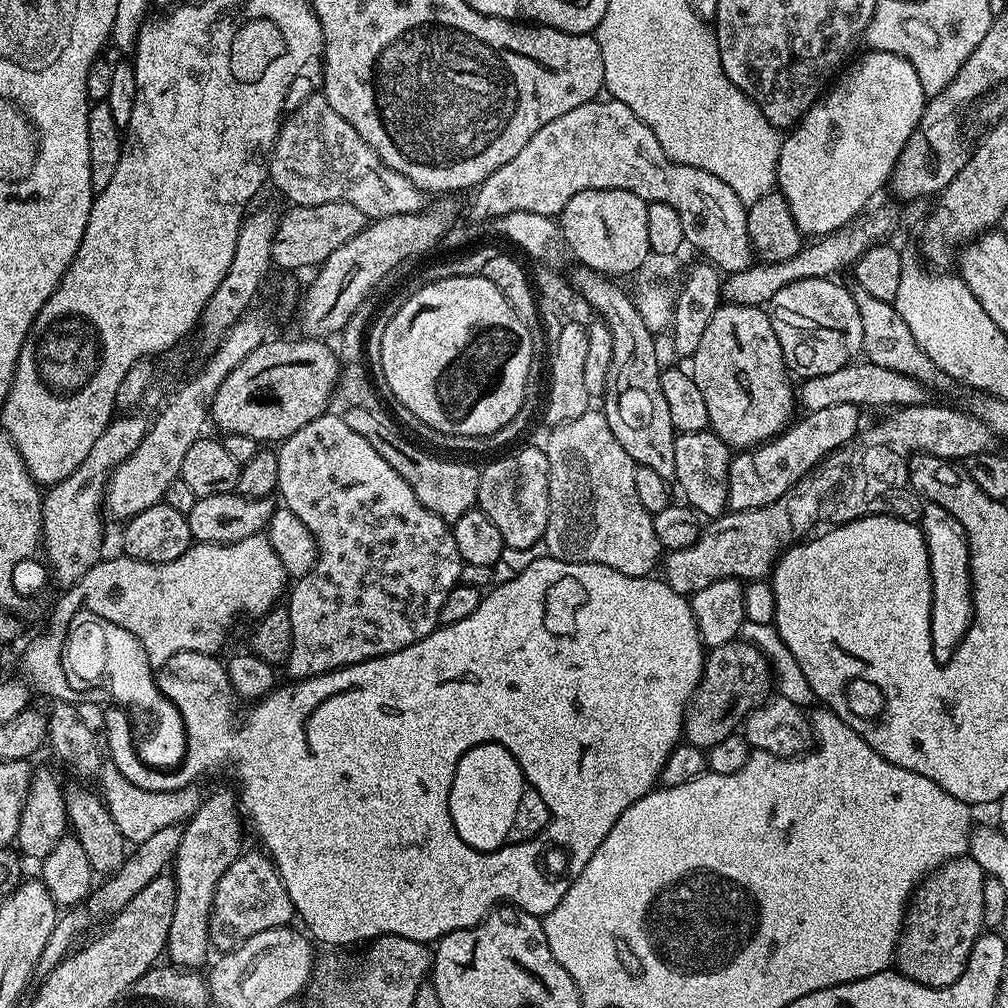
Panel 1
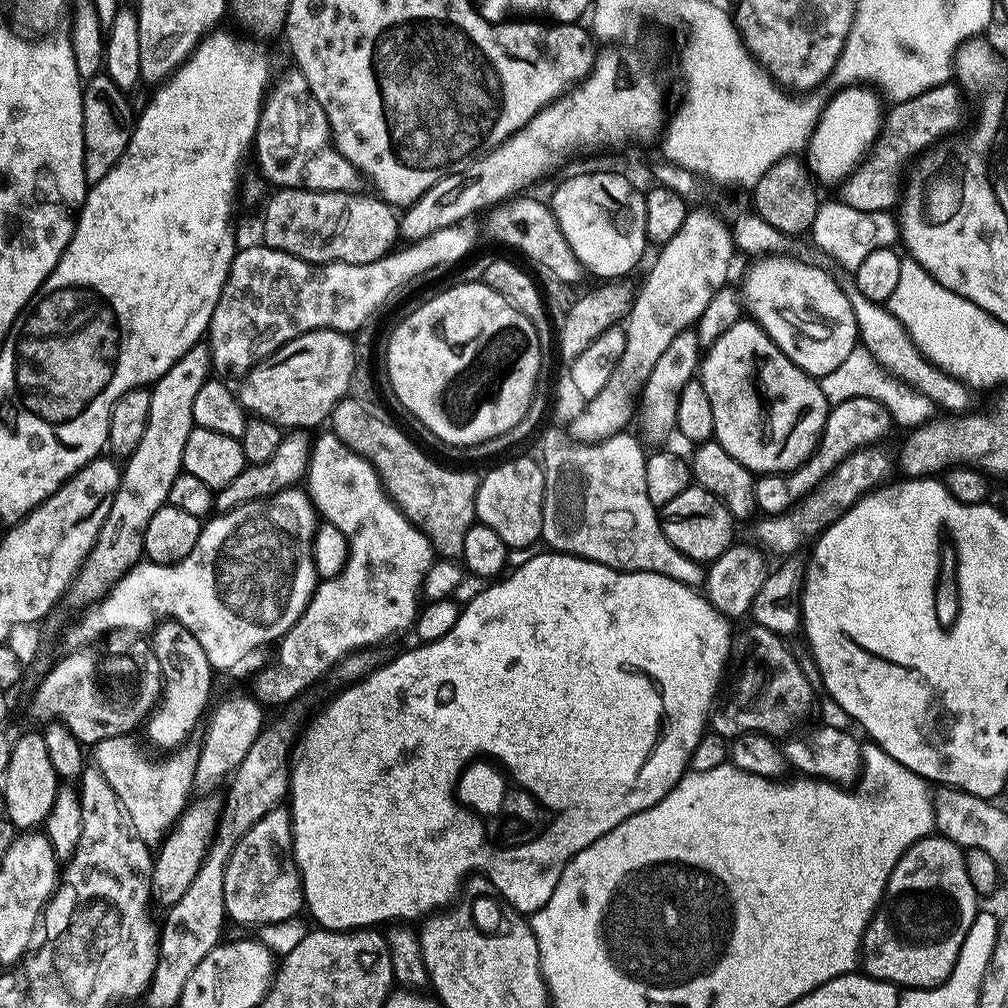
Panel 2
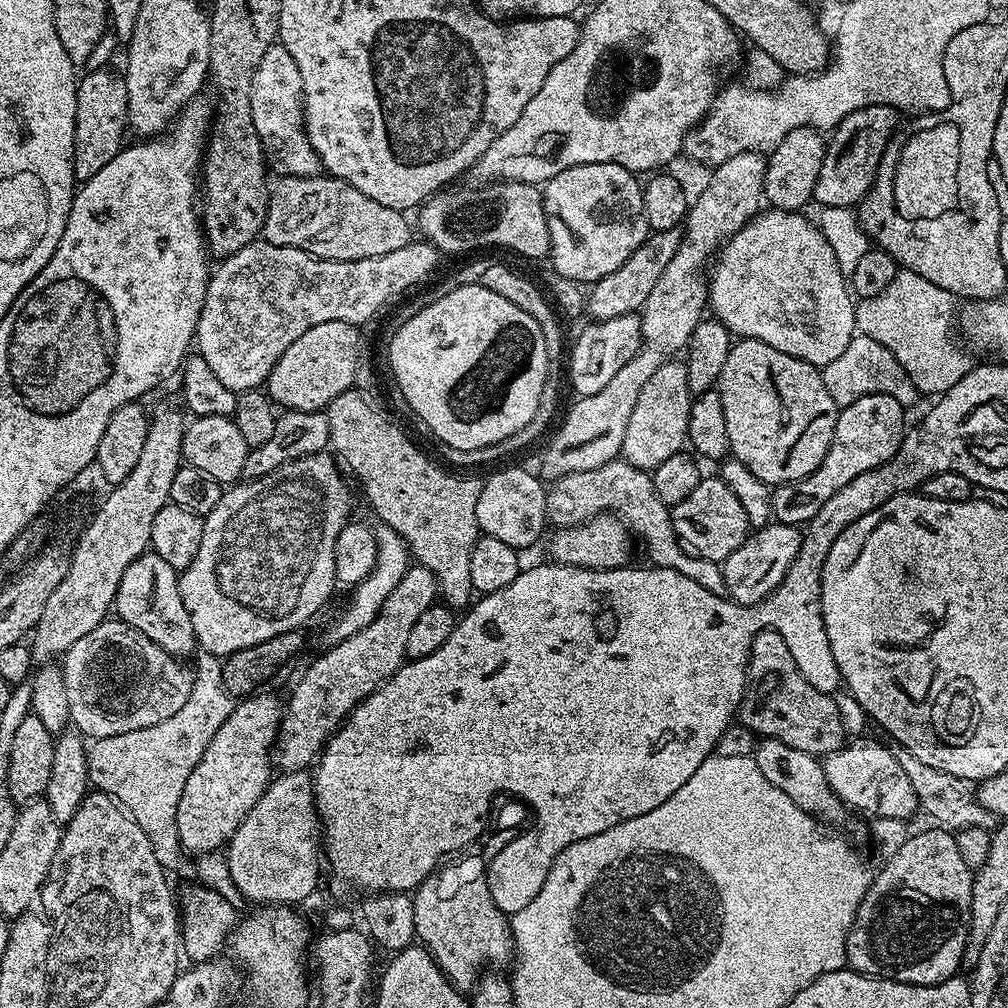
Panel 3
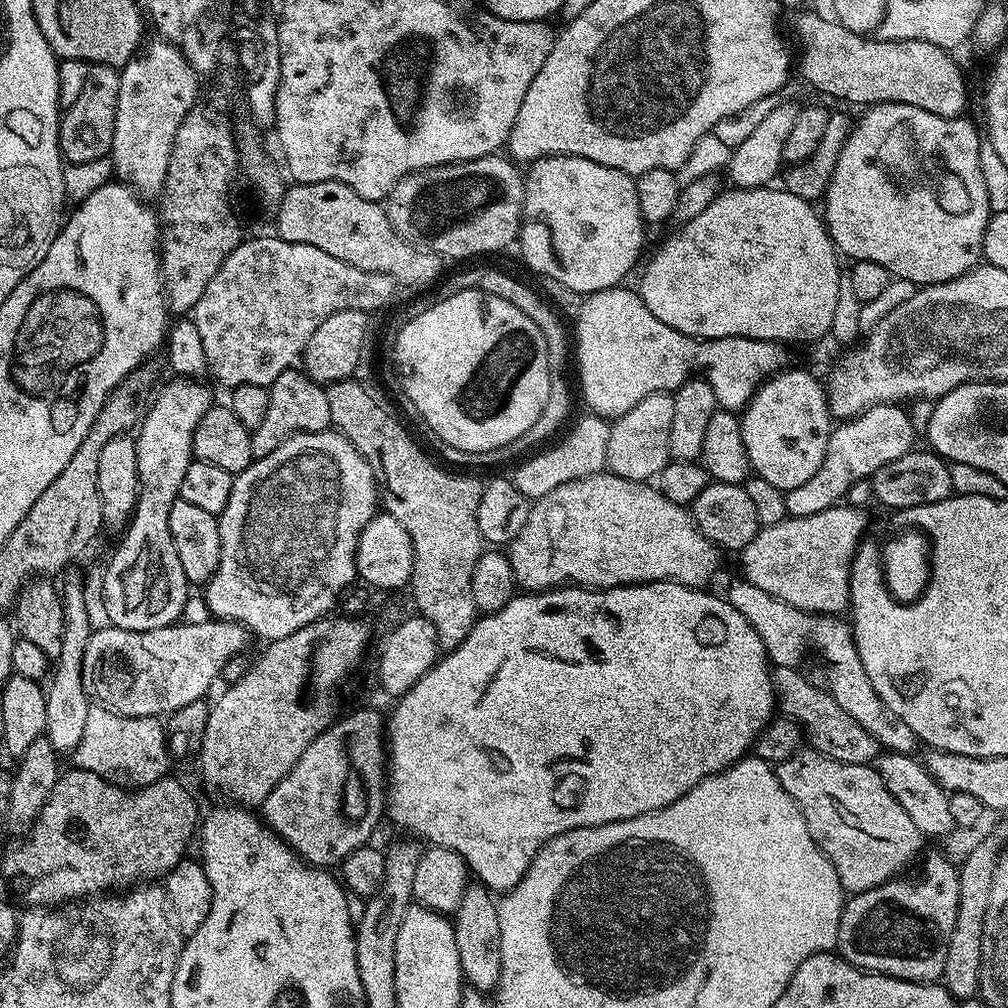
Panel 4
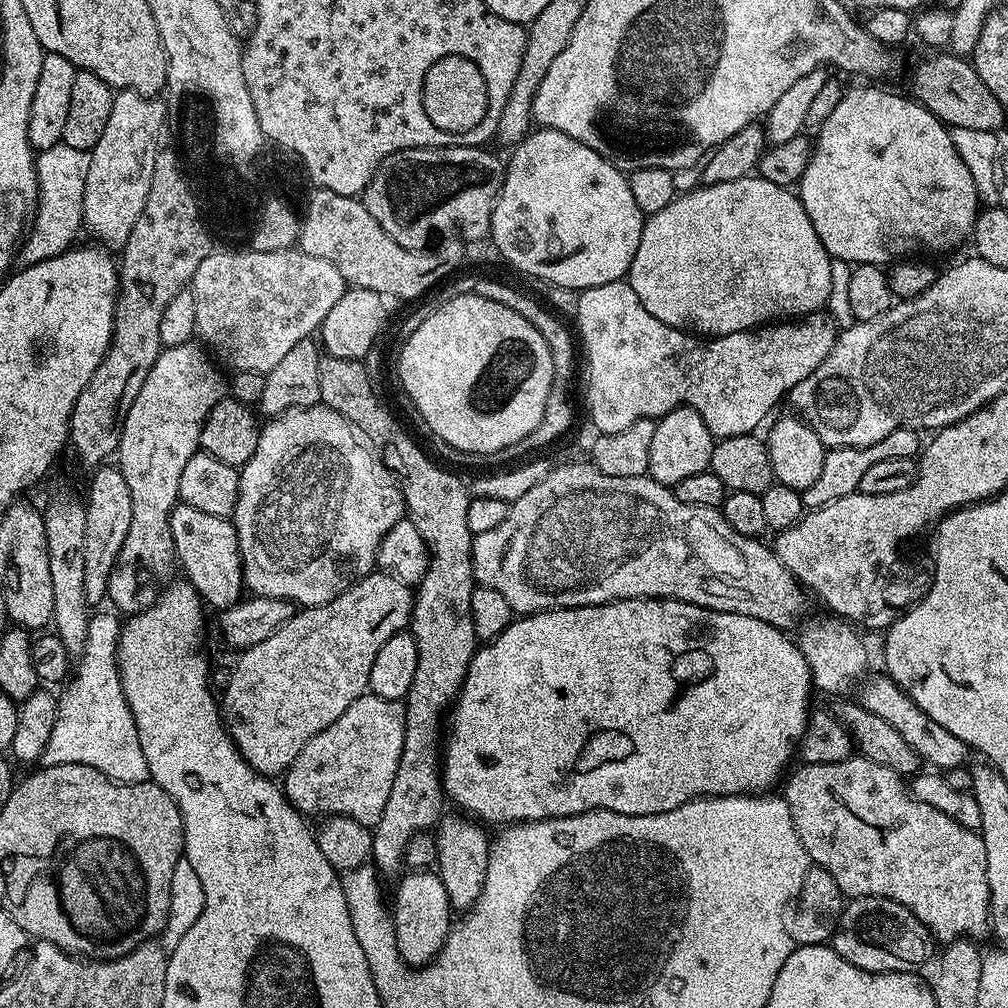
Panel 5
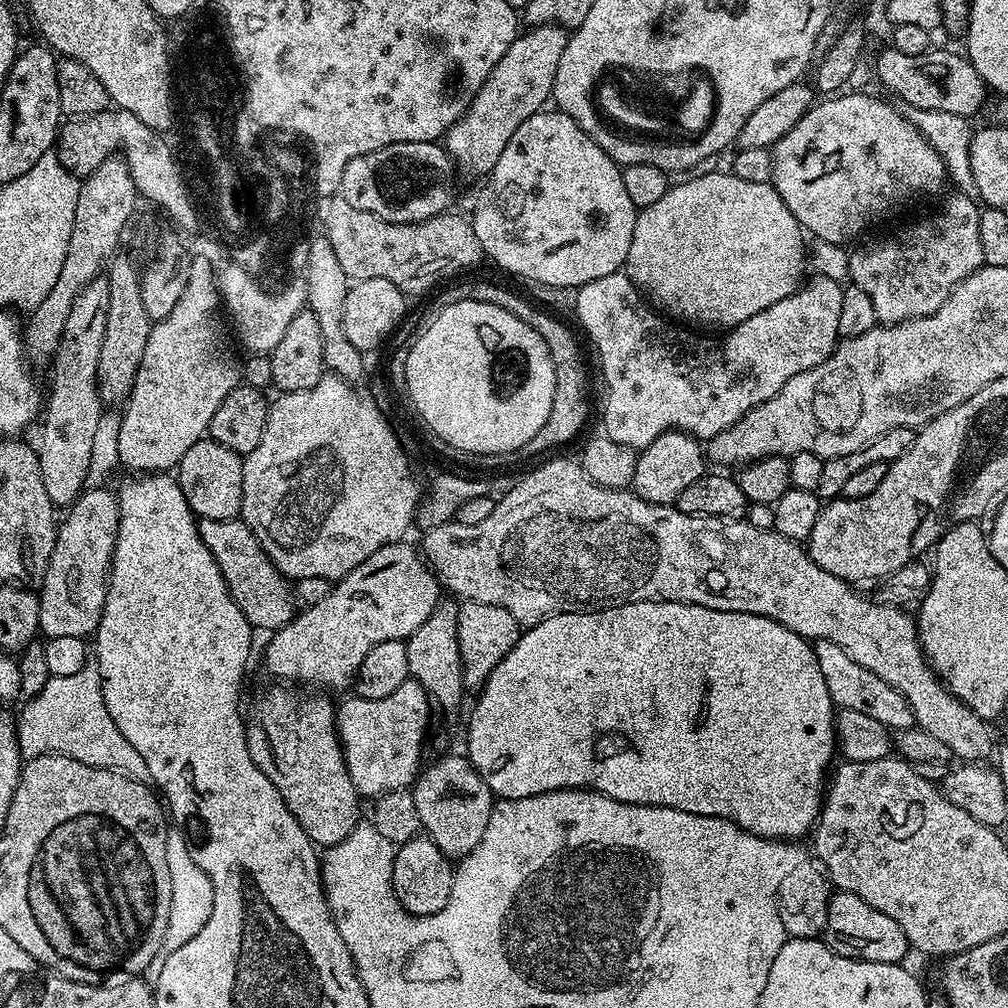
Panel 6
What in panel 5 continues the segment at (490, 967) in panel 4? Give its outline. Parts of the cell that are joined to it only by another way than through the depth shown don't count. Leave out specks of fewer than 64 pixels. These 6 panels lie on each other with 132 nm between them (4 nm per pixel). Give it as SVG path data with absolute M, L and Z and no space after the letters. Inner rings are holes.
M445 815L435 829L436 864L440 881L442 886L446 886L446 894L453 909L467 910L476 904L482 894L482 886L486 882L490 838L484 834L485 829L479 823L473 822L467 815L459 815Z

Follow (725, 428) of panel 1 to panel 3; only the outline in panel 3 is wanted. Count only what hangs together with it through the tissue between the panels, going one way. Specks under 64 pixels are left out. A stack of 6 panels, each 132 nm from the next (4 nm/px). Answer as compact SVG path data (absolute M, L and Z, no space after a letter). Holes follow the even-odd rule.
M737 339L726 354L718 383L722 411L726 418L726 438L731 459L742 462L769 486L789 484L806 478L826 458L834 438L838 407L830 396L817 365L782 354L761 340Z

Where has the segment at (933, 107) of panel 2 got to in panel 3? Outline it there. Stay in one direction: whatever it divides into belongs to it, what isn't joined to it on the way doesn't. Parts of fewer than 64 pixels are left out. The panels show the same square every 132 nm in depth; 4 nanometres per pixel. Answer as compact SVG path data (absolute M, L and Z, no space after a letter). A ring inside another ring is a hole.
M875 104L854 110L840 123L836 145L829 147L824 153L822 170L818 170L818 182L814 182L813 201L821 209L828 207L844 207L851 209L859 205L866 193L872 189L878 166L882 162L882 154L888 141L898 131L896 124L897 109L889 104Z

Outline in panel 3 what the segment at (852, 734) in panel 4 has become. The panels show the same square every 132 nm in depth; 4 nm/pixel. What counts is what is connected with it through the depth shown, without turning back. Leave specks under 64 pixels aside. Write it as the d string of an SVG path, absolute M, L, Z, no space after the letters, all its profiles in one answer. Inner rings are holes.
M762 629L754 638L748 655L748 675L744 681L744 697L738 709L739 723L746 725L757 737L771 738L778 742L786 742L786 746L794 746L798 750L806 750L806 754L823 758L838 750L846 742L843 718L840 717L838 706L833 697L819 693L810 686L798 672L790 652L783 642L781 634L774 629Z

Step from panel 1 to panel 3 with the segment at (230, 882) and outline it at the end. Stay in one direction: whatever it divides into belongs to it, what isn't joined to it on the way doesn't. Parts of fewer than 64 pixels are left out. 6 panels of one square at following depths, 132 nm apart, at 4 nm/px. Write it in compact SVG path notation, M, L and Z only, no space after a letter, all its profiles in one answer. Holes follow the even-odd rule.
M281 771L267 790L254 802L254 810L246 814L242 826L226 845L228 852L228 876L232 884L256 906L296 906L316 888L322 868L322 825L316 810L316 790L311 771Z

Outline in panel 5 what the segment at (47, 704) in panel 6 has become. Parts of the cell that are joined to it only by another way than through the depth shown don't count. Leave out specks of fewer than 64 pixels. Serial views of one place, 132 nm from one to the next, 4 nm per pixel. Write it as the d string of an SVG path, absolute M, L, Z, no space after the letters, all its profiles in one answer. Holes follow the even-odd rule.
M108 612L93 613L89 617L83 653L69 682L63 687L63 694L57 699L53 733L40 762L43 767L62 764L93 766L111 780L136 784L150 778L149 766L143 757L134 716L126 702L116 666L122 622L117 613Z

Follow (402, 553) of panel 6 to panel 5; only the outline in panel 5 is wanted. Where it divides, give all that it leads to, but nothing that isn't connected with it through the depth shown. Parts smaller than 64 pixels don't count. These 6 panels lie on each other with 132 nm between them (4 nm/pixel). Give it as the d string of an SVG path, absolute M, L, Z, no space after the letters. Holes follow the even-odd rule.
M373 570L369 576L363 576L342 594L338 594L338 598L317 608L300 608L296 615L290 618L290 622L286 622L278 630L274 630L274 634L270 634L270 638L266 638L266 642L258 642L252 648L245 648L239 653L240 661L233 666L232 677L229 678L228 685L224 688L224 700L222 696L219 701L220 715L224 717L224 728L227 730L228 736L236 743L236 748L242 754L242 758L255 772L261 772L269 778L276 778L287 772L288 767L294 762L294 758L298 758L302 746L306 746L306 742L310 742L310 738L314 738L314 734L326 730L326 726L330 726L330 722L338 722L338 718L342 718L342 714L346 714L346 706L350 706L350 702L354 702L368 692L370 666L374 666L374 654L378 654L378 650L382 650L382 642L386 642L386 638L403 632L409 627L413 599L414 592L409 585L388 575L387 572Z

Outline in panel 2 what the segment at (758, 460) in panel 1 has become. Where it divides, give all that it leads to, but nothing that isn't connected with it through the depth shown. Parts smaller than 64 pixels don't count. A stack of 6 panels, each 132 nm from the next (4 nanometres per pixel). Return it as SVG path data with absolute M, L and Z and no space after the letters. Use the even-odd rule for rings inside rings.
M851 398L849 401L829 407L828 417L816 448L810 458L792 472L770 472L756 476L754 502L757 509L768 516L778 515L795 505L804 496L833 475L843 460L853 452L878 442L893 427L893 418L886 409L871 398Z

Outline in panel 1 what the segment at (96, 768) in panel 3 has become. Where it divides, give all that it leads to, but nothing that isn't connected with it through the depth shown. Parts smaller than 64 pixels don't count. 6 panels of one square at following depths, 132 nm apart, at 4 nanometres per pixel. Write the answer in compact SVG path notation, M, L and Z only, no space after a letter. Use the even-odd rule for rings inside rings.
M105 761L101 768L102 799L114 818L115 825L124 838L132 844L140 843L158 830L187 821L200 808L202 795L196 788L180 789L178 791L148 791L134 786L112 761Z

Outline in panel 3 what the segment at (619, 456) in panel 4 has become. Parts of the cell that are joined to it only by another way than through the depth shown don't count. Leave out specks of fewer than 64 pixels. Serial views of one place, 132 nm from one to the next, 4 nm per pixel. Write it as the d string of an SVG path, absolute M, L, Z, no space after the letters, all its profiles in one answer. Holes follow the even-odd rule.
M670 358L654 372L653 377L642 386L630 423L626 426L621 457L635 468L651 472L672 454L680 452L687 443L689 412L692 395L683 361Z

